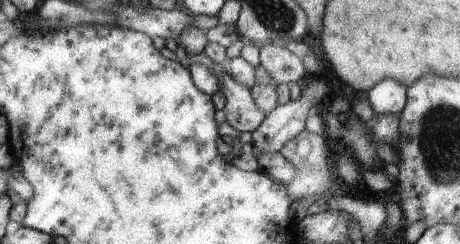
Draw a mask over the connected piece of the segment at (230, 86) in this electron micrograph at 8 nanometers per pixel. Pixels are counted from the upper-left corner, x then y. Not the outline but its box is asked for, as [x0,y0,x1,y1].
[188,54,267,133]

